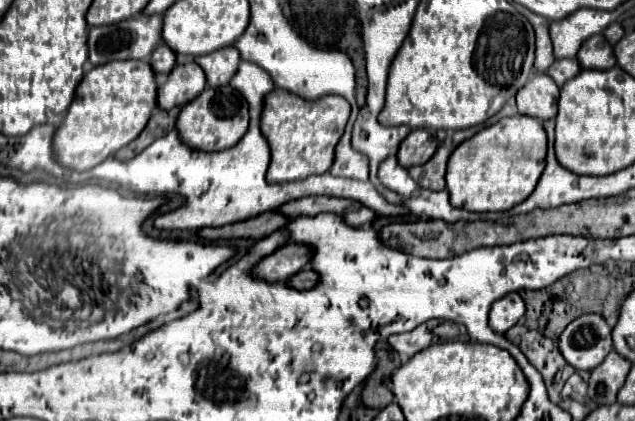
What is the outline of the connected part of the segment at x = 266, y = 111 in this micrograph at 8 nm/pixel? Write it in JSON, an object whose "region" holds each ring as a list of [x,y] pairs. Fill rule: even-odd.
{"region":[[[273,89],[265,97],[261,115],[261,131],[271,147],[267,181],[287,183],[307,179],[315,173],[327,173],[331,169],[331,161],[335,161],[335,145],[345,131],[349,113],[351,105],[339,95],[325,95],[317,101],[307,101],[285,89]]]}

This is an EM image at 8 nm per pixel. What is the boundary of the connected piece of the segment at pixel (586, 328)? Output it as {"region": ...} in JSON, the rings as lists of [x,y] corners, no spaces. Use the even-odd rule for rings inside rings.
{"region":[[[597,313],[577,317],[559,337],[559,351],[575,369],[595,369],[611,349],[611,327]]]}

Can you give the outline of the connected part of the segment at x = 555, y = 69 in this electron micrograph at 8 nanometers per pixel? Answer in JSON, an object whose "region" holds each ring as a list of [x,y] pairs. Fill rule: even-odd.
{"region":[[[557,59],[557,61],[549,67],[547,75],[553,77],[553,81],[561,87],[561,85],[567,83],[571,77],[575,77],[579,71],[581,71],[581,65],[579,65],[577,59]]]}

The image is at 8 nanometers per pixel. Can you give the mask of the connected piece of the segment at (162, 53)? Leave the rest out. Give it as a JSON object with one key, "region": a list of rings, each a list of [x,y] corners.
{"region":[[[159,43],[151,55],[151,67],[159,77],[165,77],[171,73],[171,69],[175,67],[175,53],[171,53],[171,49],[167,49],[167,45]]]}

